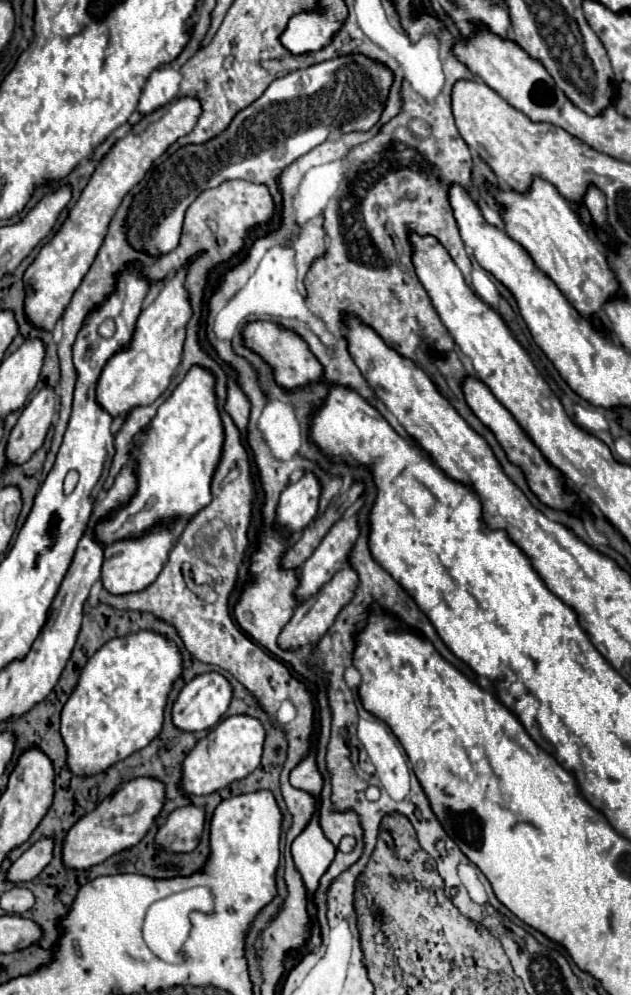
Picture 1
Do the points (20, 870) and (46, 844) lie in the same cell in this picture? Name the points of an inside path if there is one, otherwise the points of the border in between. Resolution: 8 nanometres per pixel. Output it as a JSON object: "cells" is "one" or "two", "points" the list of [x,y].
{"cells":"one","points":[[32,856]]}

